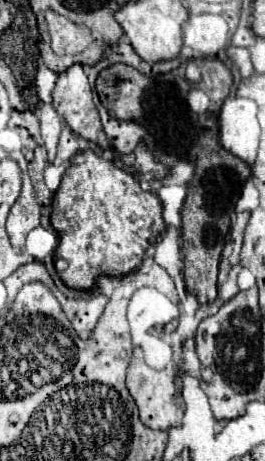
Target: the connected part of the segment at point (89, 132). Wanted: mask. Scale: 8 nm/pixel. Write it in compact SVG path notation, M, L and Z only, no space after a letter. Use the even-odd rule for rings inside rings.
M75 64L59 74L53 90L53 108L61 118L65 118L77 136L95 142L101 148L109 148L99 112L93 104L92 90L83 66Z

